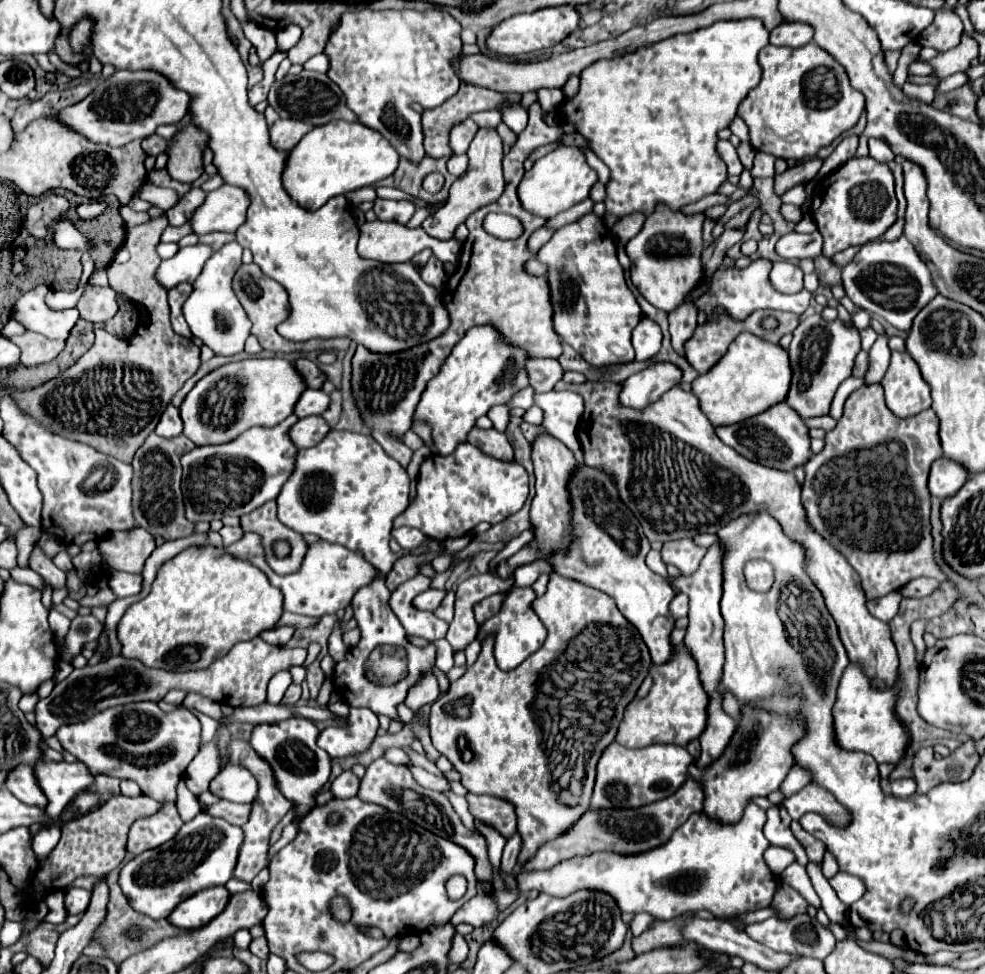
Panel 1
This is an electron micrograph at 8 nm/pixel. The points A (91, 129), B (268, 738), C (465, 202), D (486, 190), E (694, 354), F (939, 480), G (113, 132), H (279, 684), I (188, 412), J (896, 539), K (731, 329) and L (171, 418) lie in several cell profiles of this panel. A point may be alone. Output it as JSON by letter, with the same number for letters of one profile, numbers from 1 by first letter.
{"A":1,"B":2,"C":3,"D":3,"E":4,"F":5,"G":1,"H":6,"I":7,"J":8,"K":4,"L":9}

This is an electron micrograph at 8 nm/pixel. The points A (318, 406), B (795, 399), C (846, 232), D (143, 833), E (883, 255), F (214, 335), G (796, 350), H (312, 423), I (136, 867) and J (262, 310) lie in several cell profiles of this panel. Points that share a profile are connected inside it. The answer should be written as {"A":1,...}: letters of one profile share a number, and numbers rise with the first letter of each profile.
{"A":1,"B":2,"C":3,"D":4,"E":5,"F":6,"G":2,"H":7,"I":8,"J":9}

